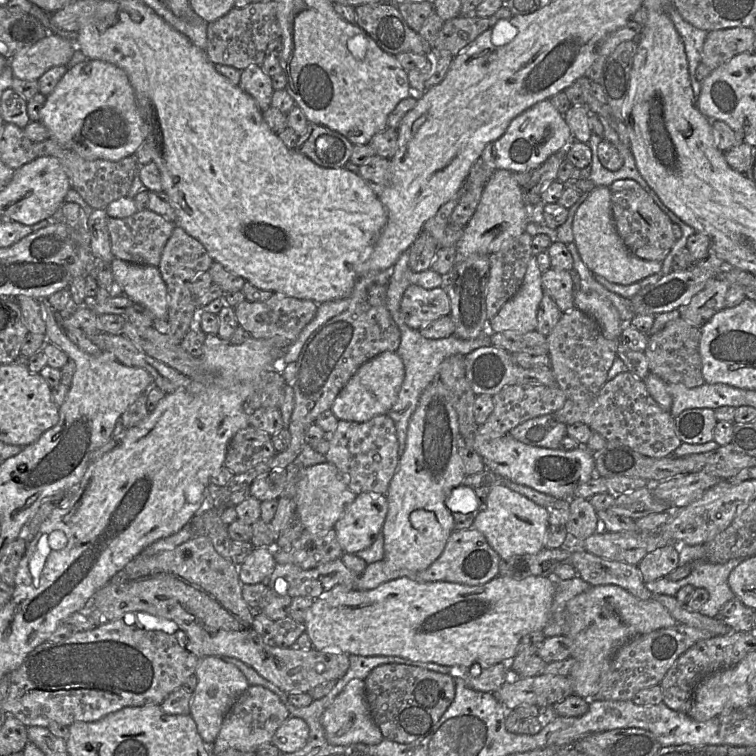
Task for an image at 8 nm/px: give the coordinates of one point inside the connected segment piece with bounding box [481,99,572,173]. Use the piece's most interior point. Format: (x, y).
(532, 137)

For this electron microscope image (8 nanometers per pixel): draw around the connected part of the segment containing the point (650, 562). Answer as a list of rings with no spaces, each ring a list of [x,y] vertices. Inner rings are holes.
[[[669,544],[648,553],[637,567],[644,583],[668,576],[679,567],[679,544]]]

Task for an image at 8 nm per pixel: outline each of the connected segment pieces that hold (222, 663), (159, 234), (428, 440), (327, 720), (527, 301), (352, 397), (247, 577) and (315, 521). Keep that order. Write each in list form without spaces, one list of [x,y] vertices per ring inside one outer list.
[[[216,656],[200,658],[195,674],[197,686],[192,693],[190,715],[197,725],[197,730],[209,746],[215,741],[226,713],[235,700],[250,685],[245,675],[232,663]]]
[[[148,208],[125,218],[108,219],[111,251],[115,258],[138,265],[159,266],[163,249],[172,235],[175,223]]]
[[[434,380],[422,393],[407,432],[405,450],[392,477],[386,498],[388,512],[381,530],[384,537],[384,559],[396,567],[423,571],[443,552],[454,529],[454,517],[446,501],[454,488],[463,486],[465,472],[459,454],[459,421],[449,391],[439,380]]]
[[[355,678],[349,681],[332,704],[325,709],[321,723],[326,739],[332,745],[344,746],[356,743],[377,745],[384,739],[370,714],[365,695],[365,681],[362,679]]]
[[[534,255],[528,262],[524,280],[518,292],[508,300],[488,323],[490,333],[536,330],[538,308],[543,298],[542,271]]]
[[[383,352],[359,367],[335,398],[331,410],[339,420],[359,423],[387,414],[397,401],[404,377],[404,364],[397,352]]]
[[[257,547],[238,566],[243,584],[266,583],[276,565],[274,552],[269,548]]]
[[[326,461],[300,469],[294,501],[296,504],[295,512],[304,527],[303,532],[318,533],[332,529],[356,496],[348,488],[347,476],[343,475],[332,463]]]

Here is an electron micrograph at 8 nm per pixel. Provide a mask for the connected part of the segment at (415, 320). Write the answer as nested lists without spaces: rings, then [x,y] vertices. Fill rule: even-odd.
[[[410,285],[402,296],[400,311],[405,324],[419,330],[450,314],[450,298],[444,287],[425,289]]]

